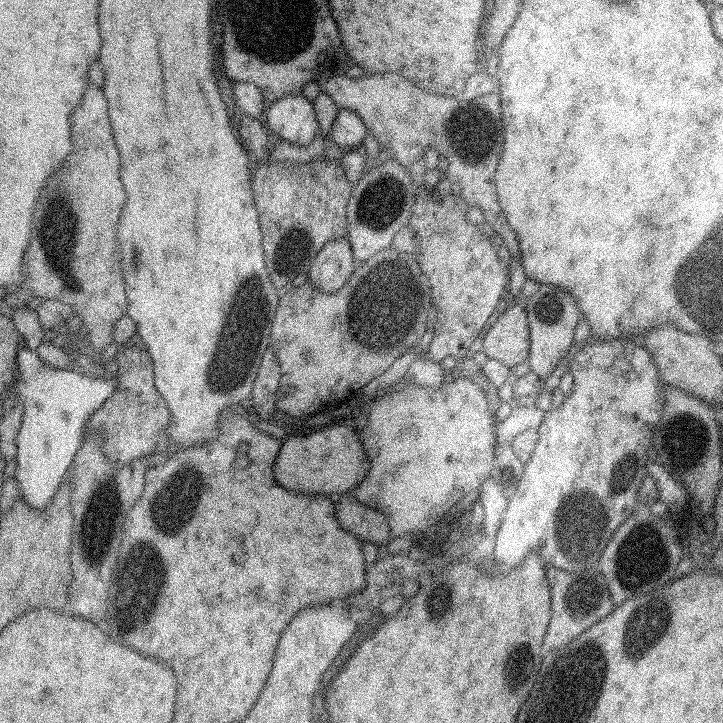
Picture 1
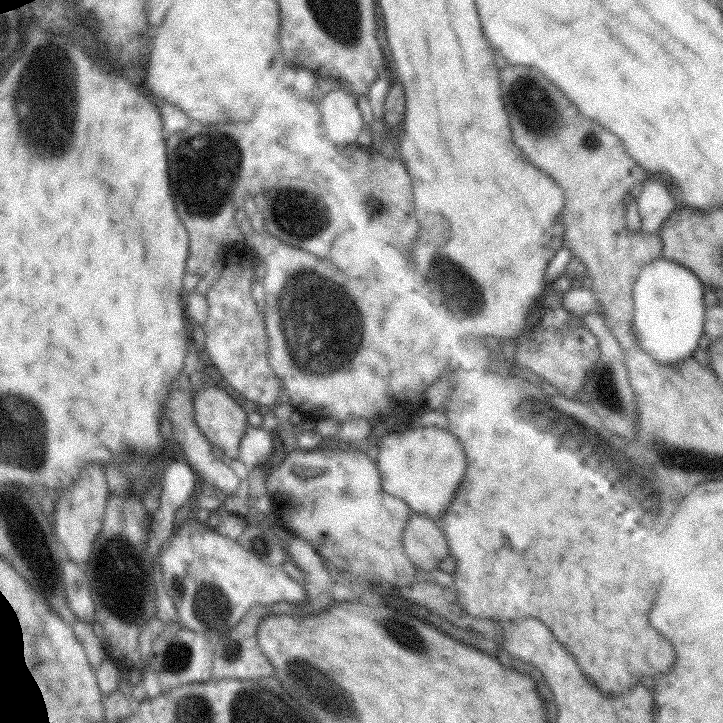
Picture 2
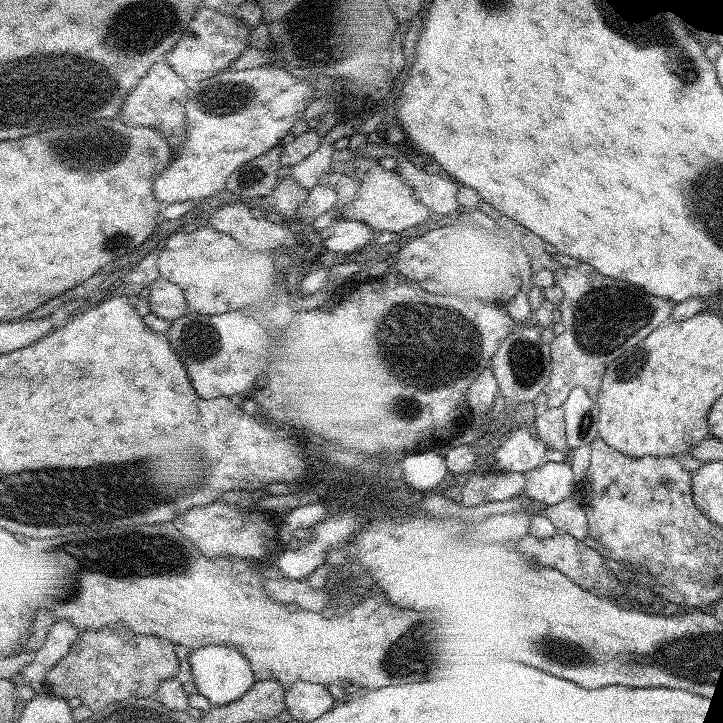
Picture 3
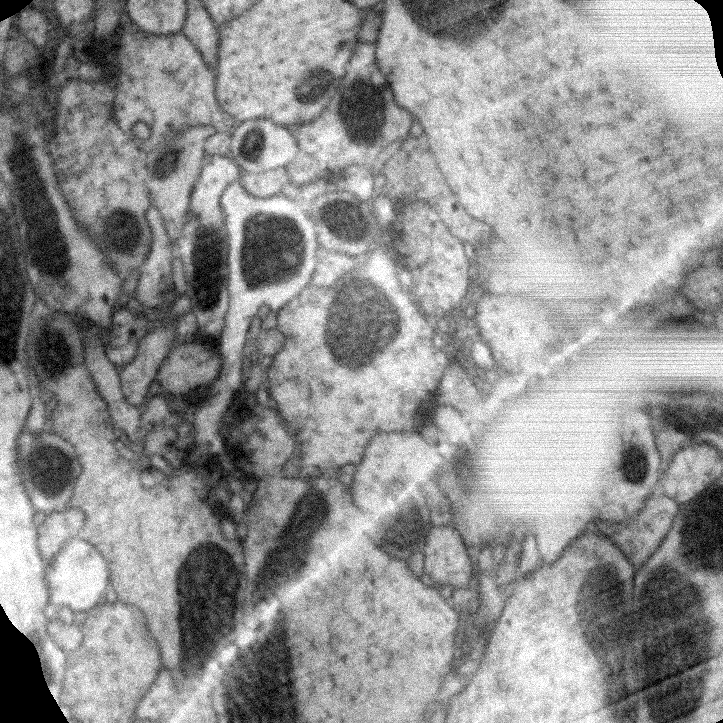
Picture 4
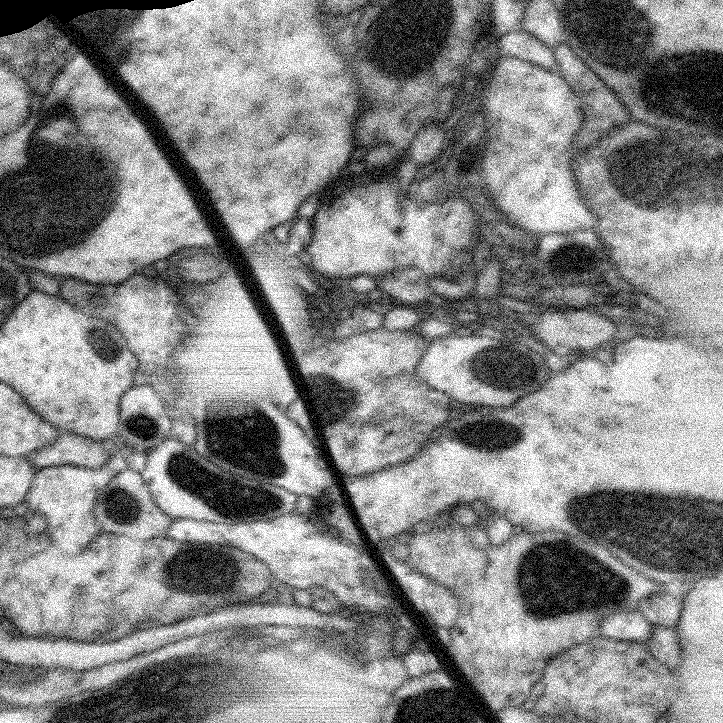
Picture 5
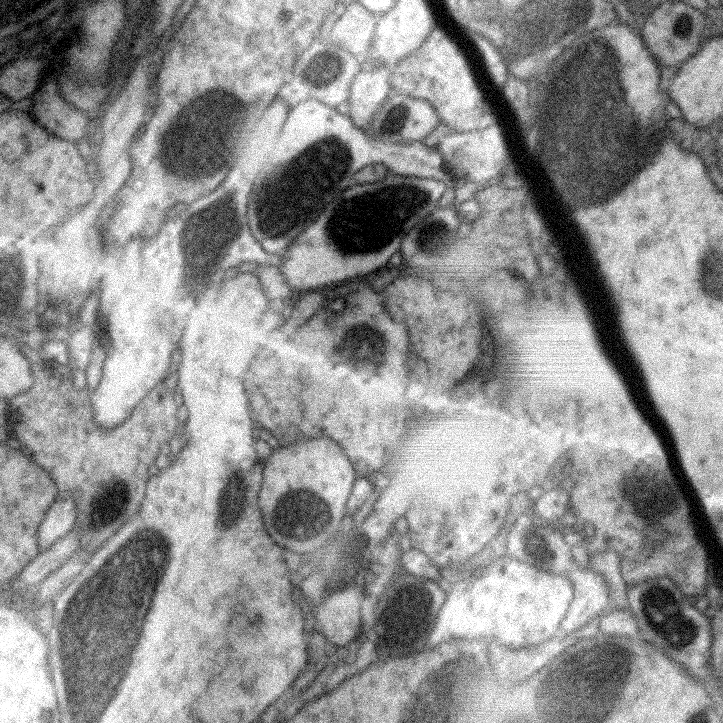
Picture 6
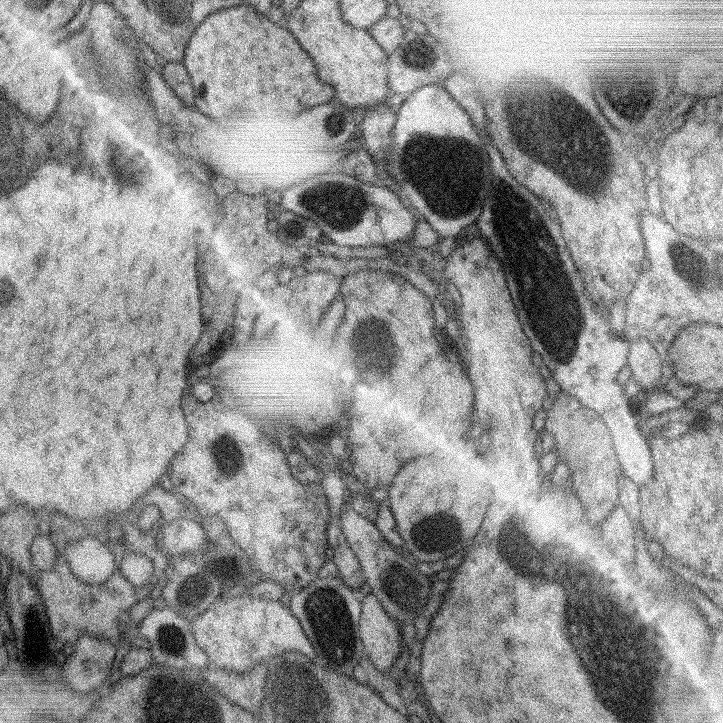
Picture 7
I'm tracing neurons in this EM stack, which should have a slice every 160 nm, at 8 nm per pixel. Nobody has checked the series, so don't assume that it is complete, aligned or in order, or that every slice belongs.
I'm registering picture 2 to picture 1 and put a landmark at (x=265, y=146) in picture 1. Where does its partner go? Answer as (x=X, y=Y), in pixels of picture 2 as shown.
(x=378, y=127)

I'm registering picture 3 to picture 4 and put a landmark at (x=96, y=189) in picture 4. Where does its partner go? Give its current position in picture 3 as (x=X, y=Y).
(x=574, y=590)

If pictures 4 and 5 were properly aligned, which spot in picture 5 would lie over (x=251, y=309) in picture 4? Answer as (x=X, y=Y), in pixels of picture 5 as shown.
(x=295, y=470)

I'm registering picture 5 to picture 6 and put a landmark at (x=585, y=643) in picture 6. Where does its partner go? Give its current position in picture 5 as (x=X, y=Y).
(x=584, y=50)

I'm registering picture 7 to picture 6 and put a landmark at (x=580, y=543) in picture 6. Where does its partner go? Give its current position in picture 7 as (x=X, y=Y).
(x=161, y=559)

